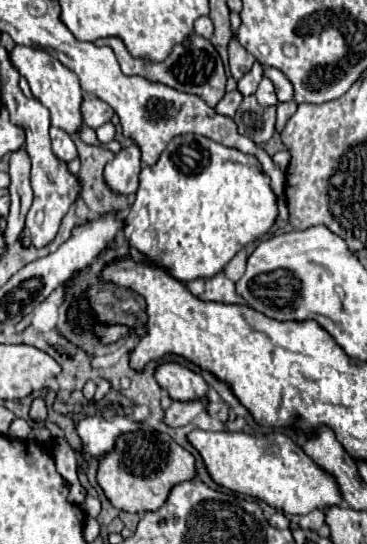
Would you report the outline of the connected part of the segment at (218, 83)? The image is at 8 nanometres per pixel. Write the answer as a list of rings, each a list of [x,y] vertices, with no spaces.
[[[192,34],[190,38],[186,38],[182,44],[176,44],[174,50],[170,52],[170,56],[164,62],[158,64],[146,64],[146,60],[138,60],[134,56],[130,56],[130,52],[126,50],[124,42],[120,38],[100,38],[96,42],[98,46],[110,46],[116,52],[116,58],[120,62],[120,68],[124,74],[136,74],[136,76],[144,76],[148,80],[154,82],[162,82],[168,84],[180,92],[188,92],[188,94],[196,94],[200,96],[206,104],[210,104],[212,108],[222,100],[224,86],[226,86],[226,74],[224,74],[224,66],[222,60],[216,52],[216,48],[210,44],[210,40]]]

